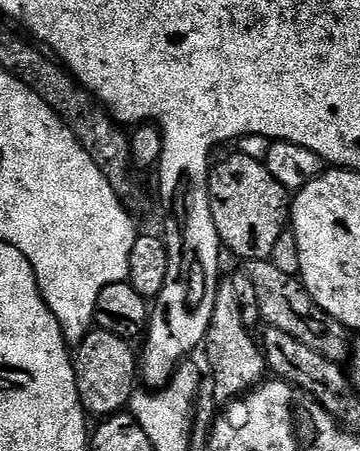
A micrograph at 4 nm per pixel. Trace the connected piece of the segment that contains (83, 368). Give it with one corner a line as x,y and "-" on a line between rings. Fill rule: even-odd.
100,329
90,330
85,339
79,344
75,351
75,362
73,368
77,374
77,388
81,404
90,416
108,417
124,412
128,408
129,400
139,383
139,355
132,351
130,340
115,337
115,333
107,333

